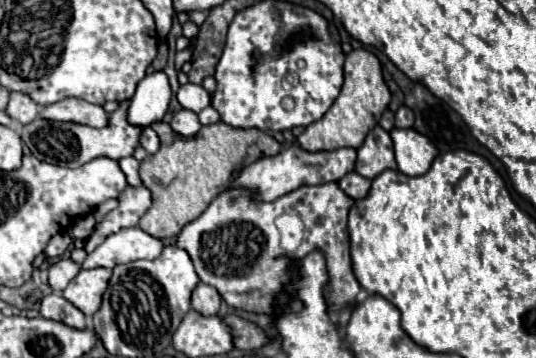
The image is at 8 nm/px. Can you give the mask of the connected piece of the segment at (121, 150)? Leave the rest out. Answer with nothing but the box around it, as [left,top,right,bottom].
[21,100,143,168]

